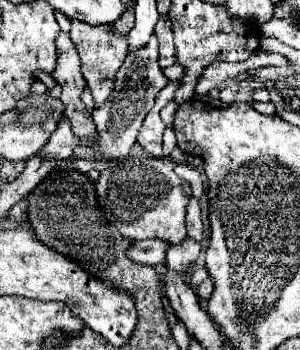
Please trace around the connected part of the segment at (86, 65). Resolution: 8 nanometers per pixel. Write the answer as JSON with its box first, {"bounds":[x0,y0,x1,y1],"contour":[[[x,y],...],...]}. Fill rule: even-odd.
{"bounds":[71,21,127,105],"contour":[[[71,21],[71,41],[81,57],[81,73],[87,81],[87,87],[93,93],[95,105],[103,105],[103,101],[113,91],[113,79],[117,69],[123,65],[127,55],[127,33],[117,33],[115,25],[87,25],[81,21]]]}

